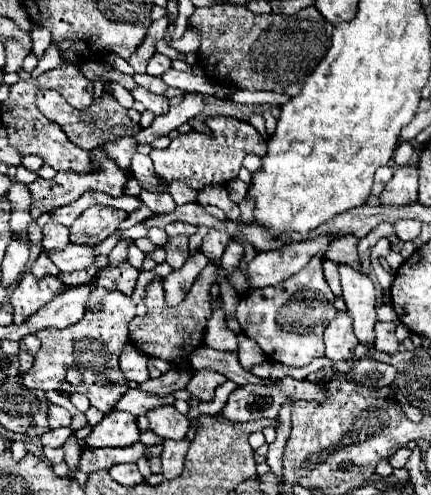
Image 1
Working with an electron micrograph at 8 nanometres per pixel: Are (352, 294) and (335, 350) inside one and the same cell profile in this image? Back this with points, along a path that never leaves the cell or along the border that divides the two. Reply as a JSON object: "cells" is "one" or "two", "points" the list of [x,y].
{"cells":"two","points":[[347,310],[347,312],[349,312],[349,314],[351,314],[351,316],[353,317],[354,331],[357,335],[357,338],[359,338],[360,342]]}

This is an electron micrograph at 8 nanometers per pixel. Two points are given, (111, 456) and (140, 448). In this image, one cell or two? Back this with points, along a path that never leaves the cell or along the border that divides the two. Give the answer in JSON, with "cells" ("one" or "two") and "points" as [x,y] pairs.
{"cells":"one","points":[[114,453]]}

